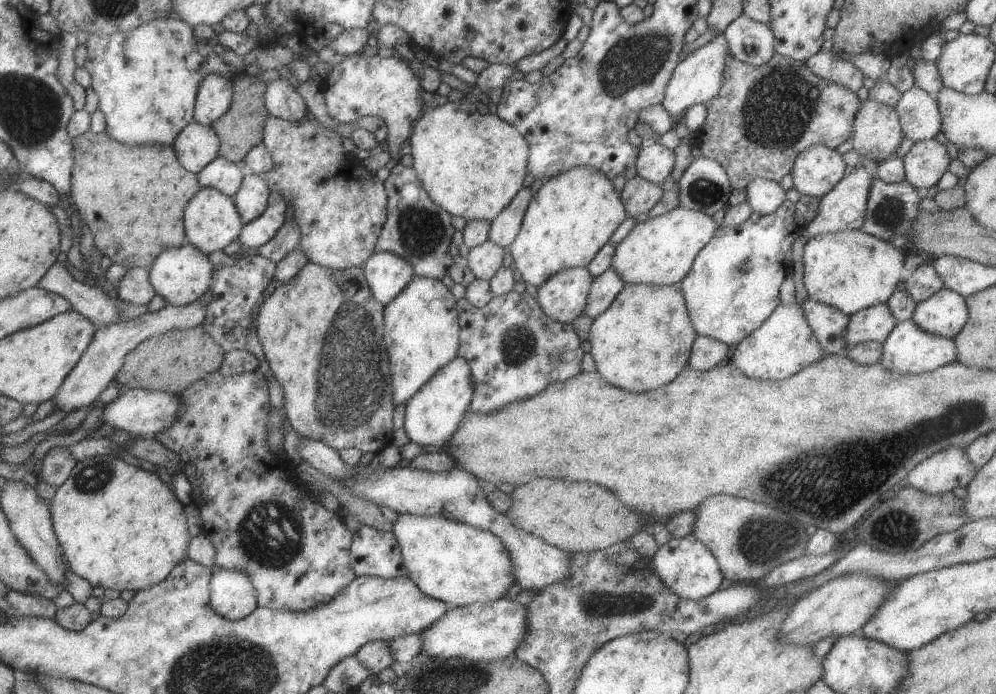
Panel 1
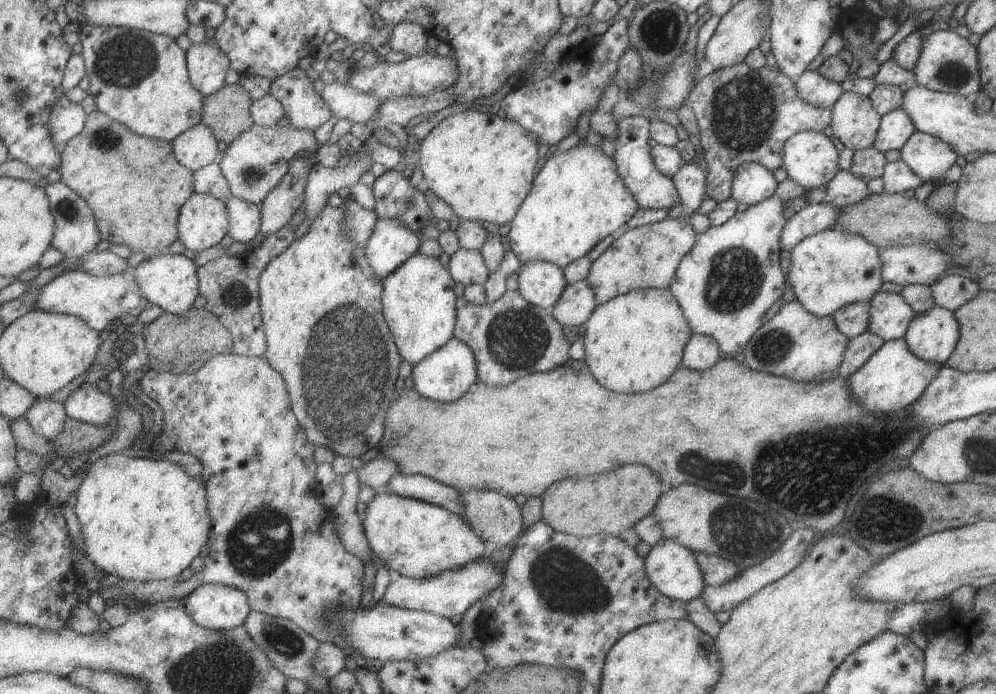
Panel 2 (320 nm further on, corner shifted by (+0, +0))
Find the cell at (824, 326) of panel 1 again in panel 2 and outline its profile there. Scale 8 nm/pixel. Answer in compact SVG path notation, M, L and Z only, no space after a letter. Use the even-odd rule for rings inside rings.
M859 301L838 308L831 316L837 330L850 339L867 330L869 309L869 301Z

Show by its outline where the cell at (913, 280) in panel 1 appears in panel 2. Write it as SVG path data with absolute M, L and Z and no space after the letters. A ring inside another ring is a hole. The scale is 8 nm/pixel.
M960 275L945 276L931 284L930 289L936 305L951 311L970 301L980 291L975 280Z

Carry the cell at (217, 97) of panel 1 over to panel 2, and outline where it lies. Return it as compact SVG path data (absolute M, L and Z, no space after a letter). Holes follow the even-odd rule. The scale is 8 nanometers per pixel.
M194 44L187 51L188 69L193 84L206 97L221 90L231 68L231 62L221 47L209 44Z

